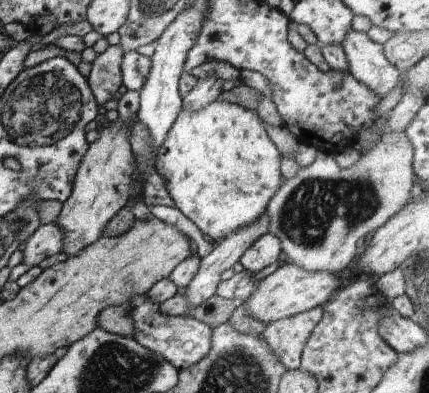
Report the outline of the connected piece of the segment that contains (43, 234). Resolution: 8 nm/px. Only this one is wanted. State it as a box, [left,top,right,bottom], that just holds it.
[23,222,63,265]

